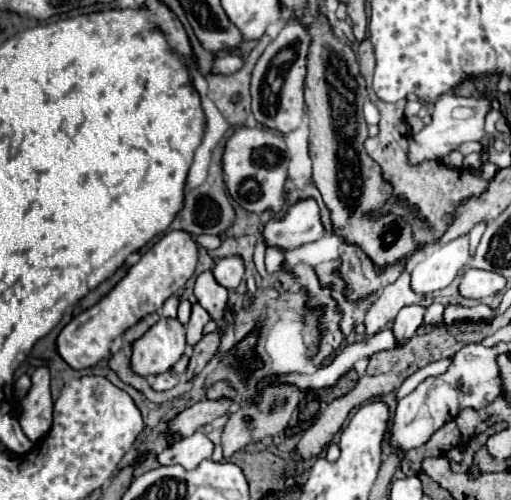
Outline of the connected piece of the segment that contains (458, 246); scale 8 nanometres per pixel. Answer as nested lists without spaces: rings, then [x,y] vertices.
[[[468,237],[434,247],[412,269],[412,291],[428,295],[448,287],[468,259]]]

